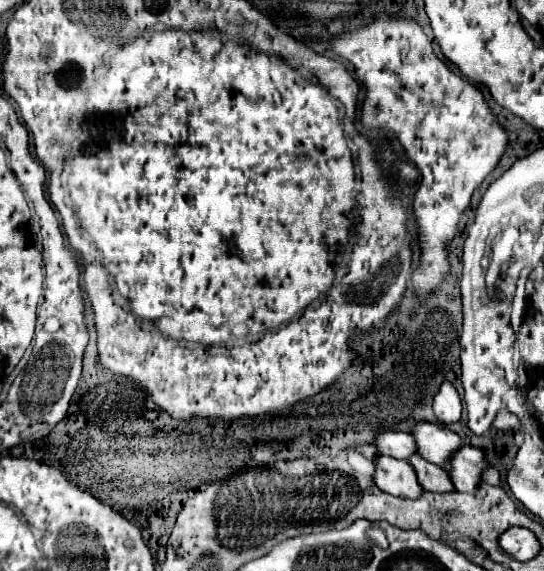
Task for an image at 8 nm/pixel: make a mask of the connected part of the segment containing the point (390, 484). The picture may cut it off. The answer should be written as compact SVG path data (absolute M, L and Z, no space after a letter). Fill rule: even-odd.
M381 455L375 461L375 467L375 485L381 491L403 499L419 499L423 495L425 489L417 481L417 473L407 461Z

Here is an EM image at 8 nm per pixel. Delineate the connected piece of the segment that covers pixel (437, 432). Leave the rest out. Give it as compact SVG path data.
M419 423L411 433L419 443L421 457L439 467L449 467L449 461L463 445L463 439L457 433L435 423Z

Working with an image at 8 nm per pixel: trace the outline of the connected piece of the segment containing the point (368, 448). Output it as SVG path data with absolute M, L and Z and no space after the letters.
M373 443L357 445L353 451L355 451L355 453L359 453L359 455L363 455L363 457L365 457L365 459L369 459L369 461L375 461L375 459L379 457L379 449L377 449Z

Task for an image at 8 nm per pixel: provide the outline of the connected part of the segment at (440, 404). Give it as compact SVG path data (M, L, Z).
M445 379L445 381L441 383L441 387L439 387L439 393L437 393L435 399L433 399L435 417L437 417L441 423L445 423L445 425L455 423L455 421L459 421L459 417L461 417L461 407L463 407L463 405L461 405L461 397L459 397L455 385L453 385L449 379Z

